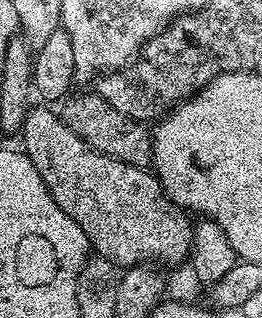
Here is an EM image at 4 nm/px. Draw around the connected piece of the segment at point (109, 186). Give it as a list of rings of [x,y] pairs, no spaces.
[[[44,103],[29,109],[22,130],[22,152],[30,159],[30,163],[34,163],[34,167],[38,167],[38,175],[42,175],[42,183],[46,183],[54,203],[58,203],[58,207],[62,207],[62,211],[66,211],[66,215],[70,215],[70,219],[74,219],[78,227],[82,227],[82,231],[88,236],[89,246],[117,267],[135,267],[141,263],[165,267],[164,265],[180,265],[183,261],[185,264],[192,251],[194,221],[164,194],[155,172],[122,163],[93,149],[64,122],[57,110],[55,113],[52,109],[55,108]]]

